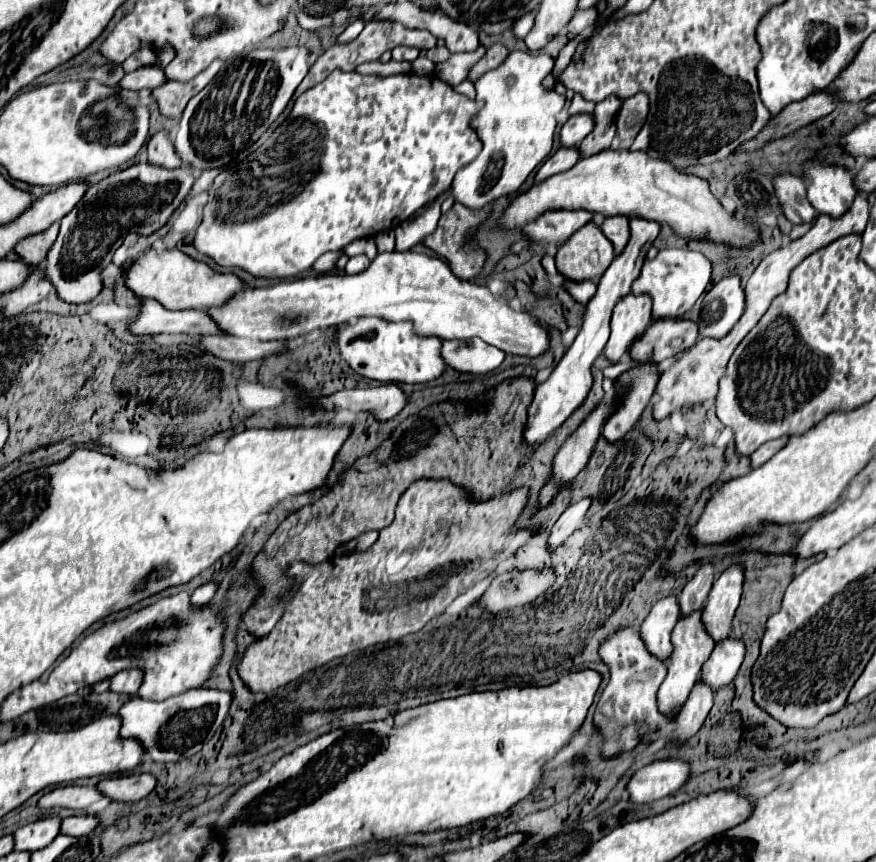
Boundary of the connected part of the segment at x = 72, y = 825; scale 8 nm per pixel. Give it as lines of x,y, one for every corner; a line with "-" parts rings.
70,816
62,822
62,834
86,836
86,834
94,832
98,824
100,824
98,816

